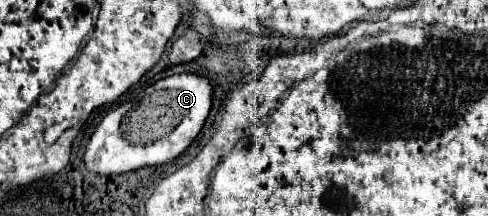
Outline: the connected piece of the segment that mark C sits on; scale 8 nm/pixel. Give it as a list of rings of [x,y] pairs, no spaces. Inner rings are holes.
[[[191,73],[165,77],[141,91],[135,101],[118,105],[101,119],[85,147],[83,167],[89,173],[111,177],[141,167],[155,167],[167,163],[191,145],[191,141],[201,131],[209,109],[211,85],[205,77]]]

